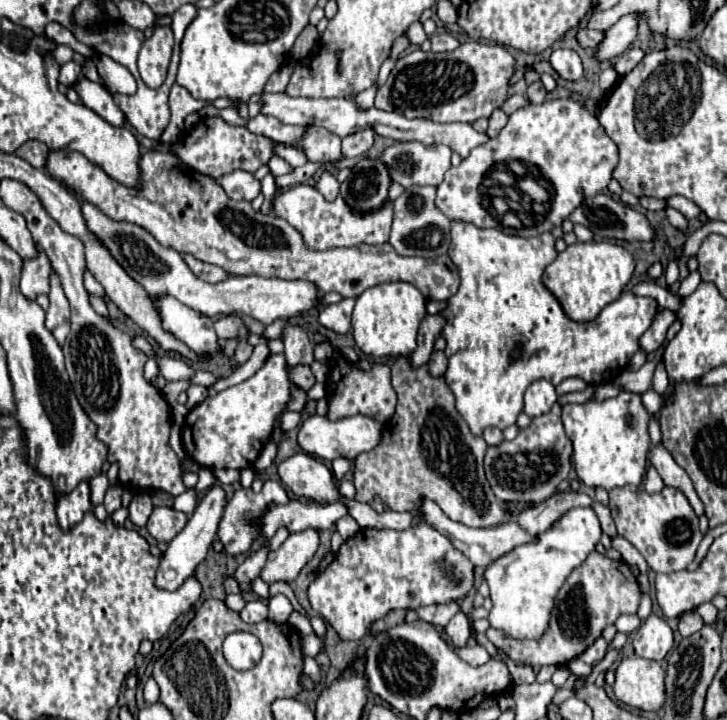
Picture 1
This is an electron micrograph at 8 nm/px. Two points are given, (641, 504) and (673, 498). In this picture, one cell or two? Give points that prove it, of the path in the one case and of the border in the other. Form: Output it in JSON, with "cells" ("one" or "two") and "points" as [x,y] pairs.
{"cells":"one","points":[[671,509]]}

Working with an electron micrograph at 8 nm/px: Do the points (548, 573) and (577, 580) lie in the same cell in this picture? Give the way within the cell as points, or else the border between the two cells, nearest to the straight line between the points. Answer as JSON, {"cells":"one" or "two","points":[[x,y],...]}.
{"cells":"two","points":[[546,629],[550,620],[551,608],[555,607],[555,598],[560,587],[566,582],[568,575],[595,550]]}

